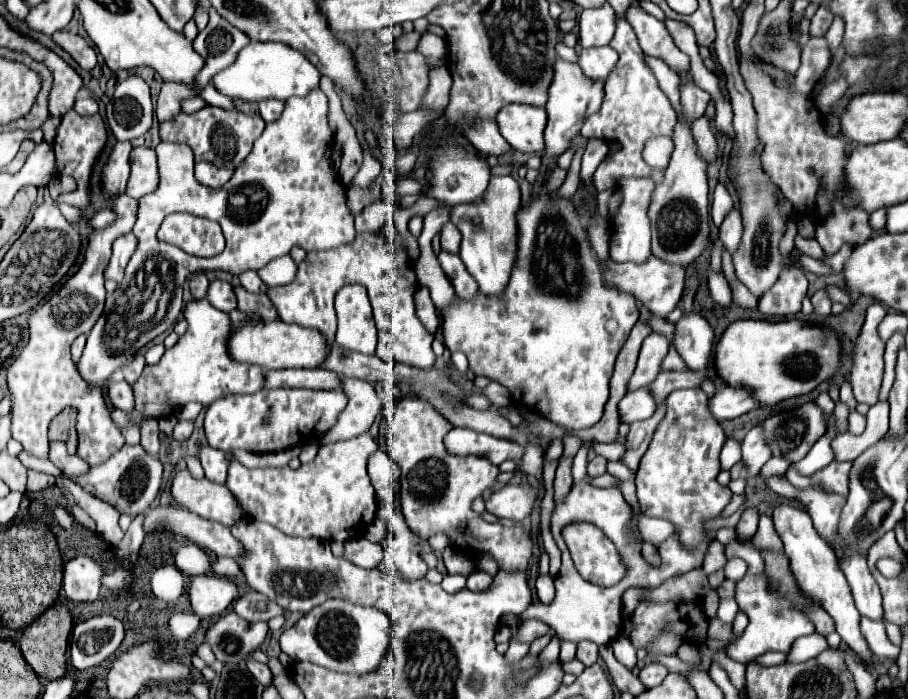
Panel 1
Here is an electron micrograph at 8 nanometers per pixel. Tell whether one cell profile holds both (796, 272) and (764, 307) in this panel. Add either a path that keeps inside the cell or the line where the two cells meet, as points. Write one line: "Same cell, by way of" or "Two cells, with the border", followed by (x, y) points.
Same cell, by way of (789, 279), (779, 311)

